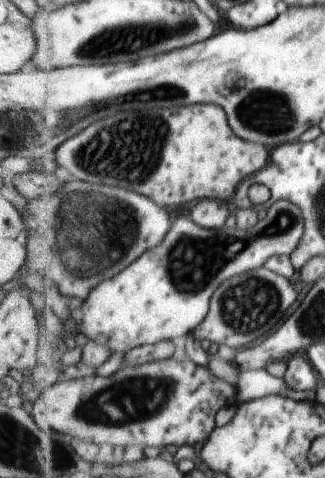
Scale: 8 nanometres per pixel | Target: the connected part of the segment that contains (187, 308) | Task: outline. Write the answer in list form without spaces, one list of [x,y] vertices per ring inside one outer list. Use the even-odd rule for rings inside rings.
[[[289,199],[278,200],[267,209],[267,215],[252,229],[224,226],[218,229],[202,227],[191,215],[176,217],[169,232],[158,247],[145,251],[142,259],[136,259],[115,277],[102,280],[94,286],[89,296],[80,301],[81,322],[78,331],[90,342],[108,346],[112,352],[129,352],[144,344],[172,341],[193,334],[210,311],[210,299],[214,289],[226,279],[265,265],[272,255],[291,253],[298,247],[305,230],[305,215],[298,204]]]

